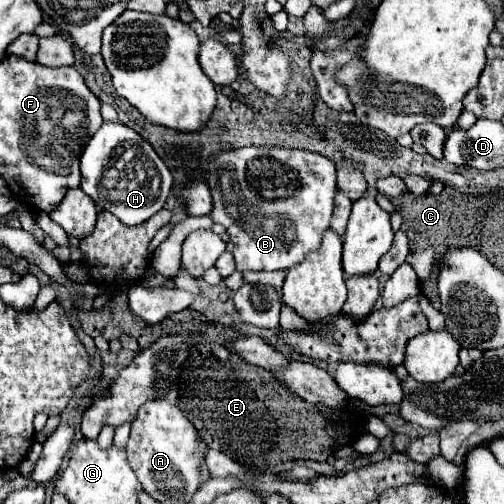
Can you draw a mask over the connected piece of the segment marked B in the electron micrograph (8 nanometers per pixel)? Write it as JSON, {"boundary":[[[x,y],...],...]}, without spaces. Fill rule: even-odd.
{"boundary":[[[249,146],[249,148],[237,148],[237,150],[231,150],[231,152],[219,154],[211,162],[211,168],[207,172],[207,184],[209,184],[211,194],[213,194],[211,218],[227,228],[227,234],[231,236],[231,242],[235,244],[235,248],[233,248],[235,264],[237,264],[237,270],[241,270],[241,272],[245,272],[245,270],[289,270],[291,266],[301,262],[307,252],[311,252],[311,250],[315,250],[319,246],[321,234],[329,226],[329,220],[331,220],[333,194],[337,190],[335,166],[333,166],[333,162],[329,158],[325,158],[321,154],[315,154],[315,152],[307,152],[307,150],[285,150],[285,148],[267,148],[267,146]]]}

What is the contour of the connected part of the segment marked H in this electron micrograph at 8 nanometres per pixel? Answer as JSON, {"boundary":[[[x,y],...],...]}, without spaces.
{"boundary":[[[103,122],[93,134],[81,156],[81,176],[81,190],[127,226],[141,224],[157,214],[173,190],[173,178],[165,162],[139,132],[123,122]]]}

